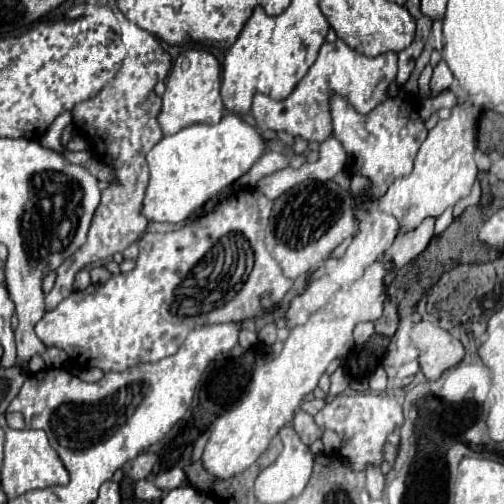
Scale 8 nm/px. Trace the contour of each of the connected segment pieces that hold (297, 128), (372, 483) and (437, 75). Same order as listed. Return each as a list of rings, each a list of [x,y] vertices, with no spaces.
[[[342,39],[334,43],[324,43],[320,53],[308,73],[300,79],[300,83],[292,89],[286,99],[270,99],[268,95],[256,93],[252,101],[252,117],[256,119],[258,129],[274,129],[286,131],[290,135],[300,135],[306,141],[322,143],[332,135],[332,119],[328,99],[330,95],[342,95],[356,111],[370,113],[378,103],[382,103],[388,95],[388,85],[396,79],[396,63],[398,53],[390,51],[378,57],[366,57],[354,49],[350,49]]]
[[[368,467],[366,469],[366,491],[368,491],[370,499],[380,499],[382,497],[384,483],[386,483],[386,477],[382,475],[380,467]]]
[[[440,61],[436,67],[434,67],[434,75],[432,75],[432,81],[430,81],[430,87],[432,87],[432,95],[438,95],[442,91],[446,91],[450,85],[452,85],[454,77],[452,77],[452,71],[448,69],[448,65],[444,61]]]

